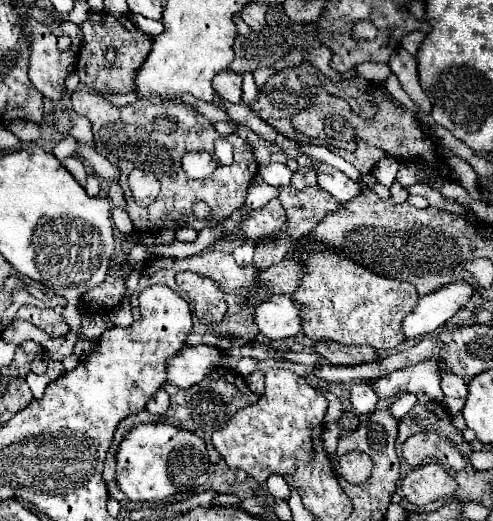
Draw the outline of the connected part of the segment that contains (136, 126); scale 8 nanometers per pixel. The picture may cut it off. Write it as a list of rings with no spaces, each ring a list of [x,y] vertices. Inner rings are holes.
[[[76,90],[72,92],[72,104],[74,110],[82,116],[86,116],[92,122],[92,132],[94,132],[94,142],[96,150],[106,156],[112,164],[120,168],[120,186],[128,190],[128,174],[132,168],[142,168],[150,170],[158,176],[162,190],[154,204],[150,206],[138,206],[130,190],[126,192],[126,202],[128,202],[128,216],[134,224],[134,230],[138,234],[148,234],[148,232],[158,232],[164,228],[174,228],[174,226],[190,226],[194,230],[202,230],[212,224],[212,220],[222,222],[226,220],[240,204],[246,200],[246,192],[250,182],[258,174],[258,164],[254,156],[254,148],[246,144],[240,136],[228,136],[228,142],[234,146],[234,162],[230,166],[218,166],[212,176],[204,180],[190,180],[186,172],[180,166],[180,160],[186,152],[208,152],[212,154],[214,140],[220,138],[218,130],[214,124],[202,116],[194,106],[186,104],[184,100],[176,100],[176,104],[144,104],[144,100],[128,104],[124,108],[118,108],[110,104],[104,96],[88,90]],[[154,120],[172,120],[176,124],[176,130],[170,134],[154,130]],[[204,200],[206,204],[212,206],[212,218],[210,220],[198,220],[192,216],[192,202]]]

